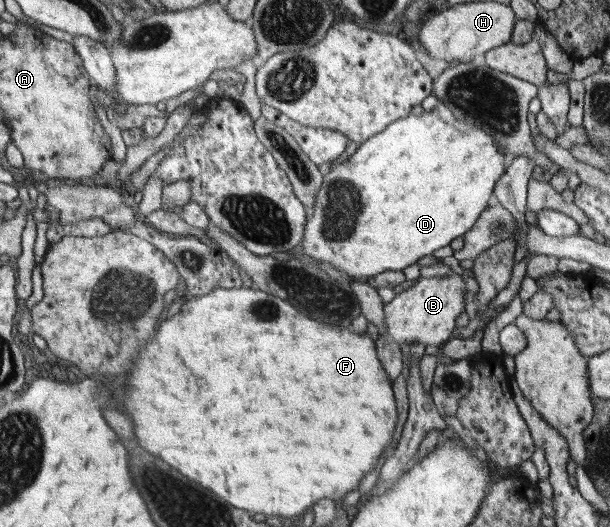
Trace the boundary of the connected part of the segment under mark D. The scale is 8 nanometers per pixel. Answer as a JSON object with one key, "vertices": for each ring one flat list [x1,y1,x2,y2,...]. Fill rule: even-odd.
{"vertices":[[439,103,433,110,423,111,420,115,409,114,405,119,396,120,384,131,373,135,371,139,361,143,357,150,344,162,335,164,328,174,323,176,323,185,315,195,312,213,308,213,304,225,304,239,300,243,304,259,311,263,325,263,342,272,343,277,351,280,370,281,385,270,403,270,418,262,423,256,432,255,435,250,449,245,453,238,461,237,477,221,477,218,493,203,493,187,499,177,505,173,505,154,499,152,493,138,485,134,481,128,469,125,460,120,447,106]]}

